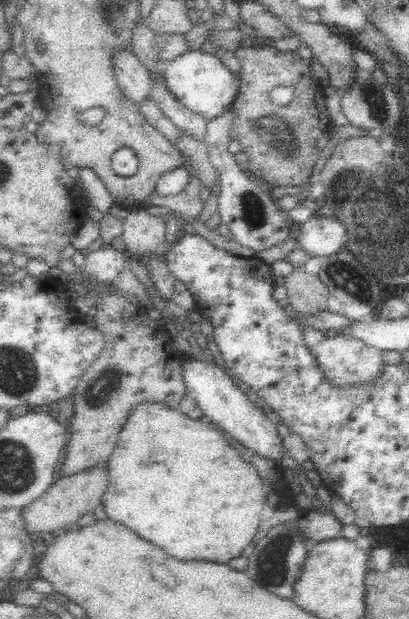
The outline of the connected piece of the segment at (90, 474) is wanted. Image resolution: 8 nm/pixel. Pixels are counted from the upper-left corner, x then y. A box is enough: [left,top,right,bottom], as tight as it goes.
[23,460,112,533]

